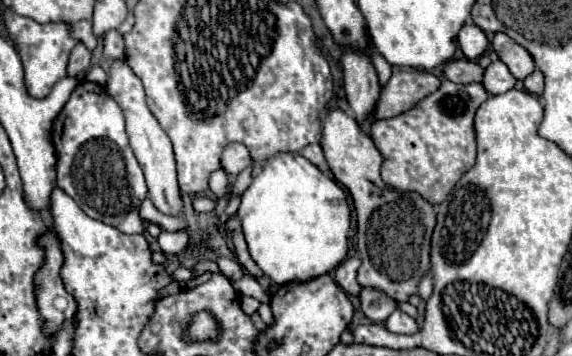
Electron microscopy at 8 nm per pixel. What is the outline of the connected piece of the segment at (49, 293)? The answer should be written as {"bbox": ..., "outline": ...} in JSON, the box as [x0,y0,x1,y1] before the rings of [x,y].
{"bbox":[37,232,77,334],"outline":[[[53,232],[39,238],[39,246],[45,250],[45,266],[37,272],[37,304],[45,318],[45,334],[55,334],[61,324],[53,324],[53,318],[67,320],[77,312],[77,300],[65,292],[60,270],[63,254]]]}

